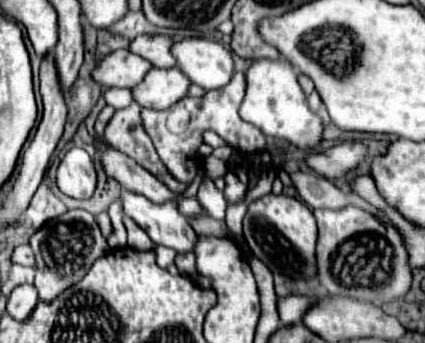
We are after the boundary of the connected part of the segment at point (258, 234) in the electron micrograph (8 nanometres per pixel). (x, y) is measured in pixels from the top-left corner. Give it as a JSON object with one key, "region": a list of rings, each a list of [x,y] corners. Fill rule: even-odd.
{"region":[[[267,194],[249,204],[243,218],[243,236],[251,252],[263,260],[271,272],[281,272],[295,280],[317,276],[315,268],[315,242],[317,226],[311,210],[297,198],[285,194]]]}

